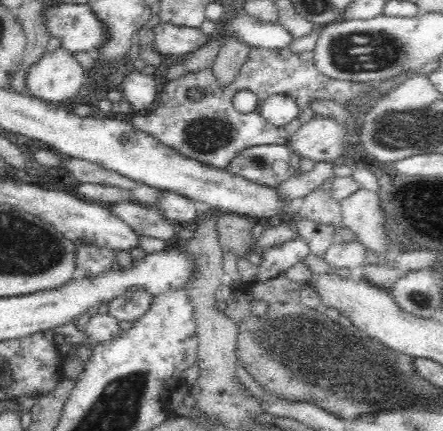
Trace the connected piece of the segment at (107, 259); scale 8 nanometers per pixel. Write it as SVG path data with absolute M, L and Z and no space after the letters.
M81 245L77 250L78 275L95 279L103 273L109 273L117 261L117 251L95 245Z

